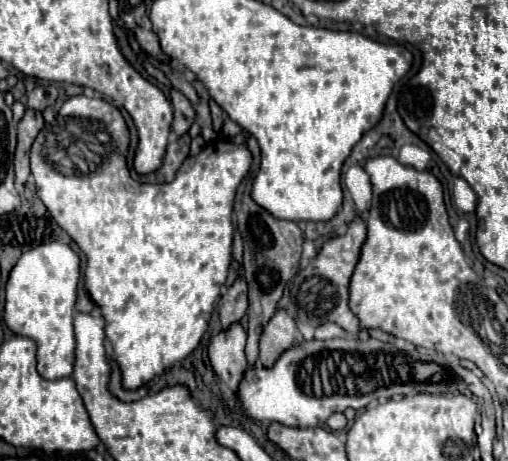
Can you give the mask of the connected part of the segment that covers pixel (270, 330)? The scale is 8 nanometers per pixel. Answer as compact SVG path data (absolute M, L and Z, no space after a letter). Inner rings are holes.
M277 310L277 314L269 320L269 324L263 330L261 336L261 356L259 360L263 362L265 368L271 368L275 360L281 356L281 352L297 346L303 342L301 332L295 326L295 320L285 312Z

